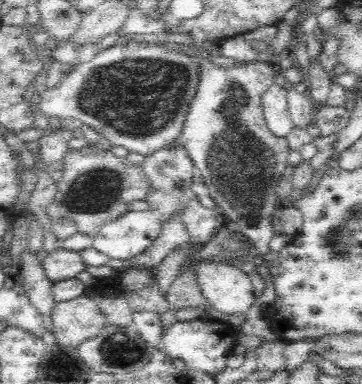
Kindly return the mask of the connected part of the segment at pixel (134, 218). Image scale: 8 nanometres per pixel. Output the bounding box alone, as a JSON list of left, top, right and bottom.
[92,140,225,262]

